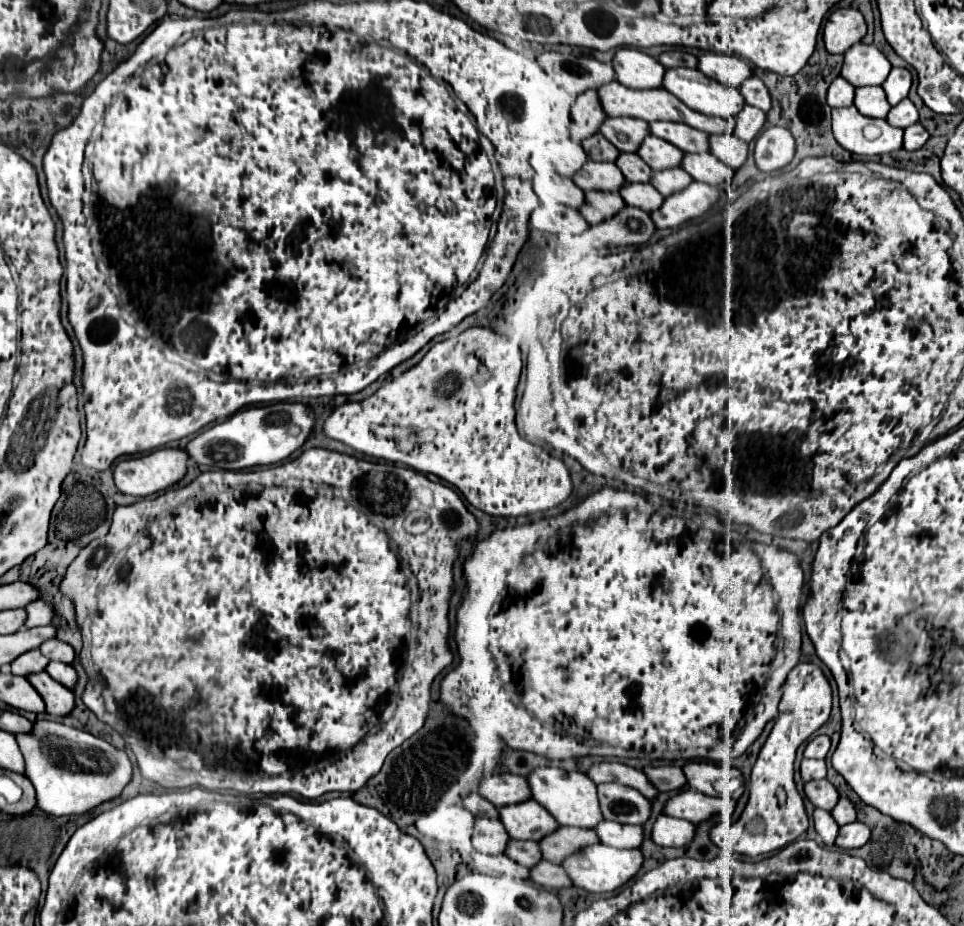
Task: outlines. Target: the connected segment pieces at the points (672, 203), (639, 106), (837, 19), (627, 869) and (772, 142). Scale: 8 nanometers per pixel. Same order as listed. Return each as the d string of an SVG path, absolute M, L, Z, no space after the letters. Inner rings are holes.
M693 182L685 190L665 198L663 206L651 214L657 228L677 228L687 220L703 216L719 200L719 188Z
M617 80L609 82L607 86L599 88L599 98L601 104L605 106L603 110L609 116L629 116L629 118L641 118L645 122L655 122L655 120L669 120L669 122L683 122L687 126L699 128L707 134L733 134L735 130L735 120L727 122L723 118L717 116L705 116L701 112L695 112L691 108L687 108L677 96L673 96L671 92L667 92L665 88L655 88L655 90L633 90L627 88L623 84L619 84Z
M839 8L829 16L823 30L823 40L829 54L845 54L849 46L861 42L865 34L867 24L859 10Z
M595 844L595 846L587 846L581 852L569 856L563 862L563 868L567 870L569 878L573 880L573 884L577 888L583 888L587 892L613 892L617 888L621 888L623 884L627 884L643 866L643 854L641 850L619 850L613 846L605 846L605 844Z
M773 126L761 132L755 144L755 162L763 172L775 172L791 164L795 156L795 138L787 128Z

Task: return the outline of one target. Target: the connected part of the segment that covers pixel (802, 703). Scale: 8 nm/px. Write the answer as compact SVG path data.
M799 664L789 672L787 682L783 686L779 716L753 766L749 784L749 802L737 822L729 826L717 824L715 828L711 828L711 840L721 850L755 858L785 848L809 828L809 816L803 798L795 788L793 764L797 748L829 720L831 704L833 704L833 692L821 668L817 668L815 664Z

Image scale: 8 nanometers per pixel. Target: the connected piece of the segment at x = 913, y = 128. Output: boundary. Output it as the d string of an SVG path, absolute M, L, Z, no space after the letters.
M911 124L905 128L905 138L903 138L903 148L905 150L919 150L927 140L929 132L921 124Z

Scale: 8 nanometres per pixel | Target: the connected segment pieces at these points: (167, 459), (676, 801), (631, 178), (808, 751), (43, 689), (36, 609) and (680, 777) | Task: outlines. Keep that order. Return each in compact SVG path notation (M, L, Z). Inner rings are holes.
M161 448L161 450L155 450L151 454L119 462L113 470L113 476L115 476L117 488L123 494L145 498L145 496L151 496L155 492L161 492L161 490L177 484L187 474L187 462L189 462L189 454L185 450L181 450L181 448Z
M683 790L665 804L665 814L689 820L693 824L701 824L717 812L721 812L721 798L705 796L697 790Z
M621 154L615 162L627 182L649 182L653 170L639 158L639 154Z
M815 736L805 748L805 758L825 758L829 748L831 748L829 736Z
M47 672L31 674L31 678L27 680L37 688L41 698L45 700L47 714L67 716L75 708L75 694L65 686L61 686L59 682L55 682Z
M37 600L31 602L31 606L25 608L27 610L27 622L25 628L33 628L33 626L47 626L53 620L53 606L49 602Z
M659 766L659 768L645 768L643 770L653 786L657 786L661 792L671 792L671 790L679 790L687 784L687 778L683 774L683 770L679 766Z

